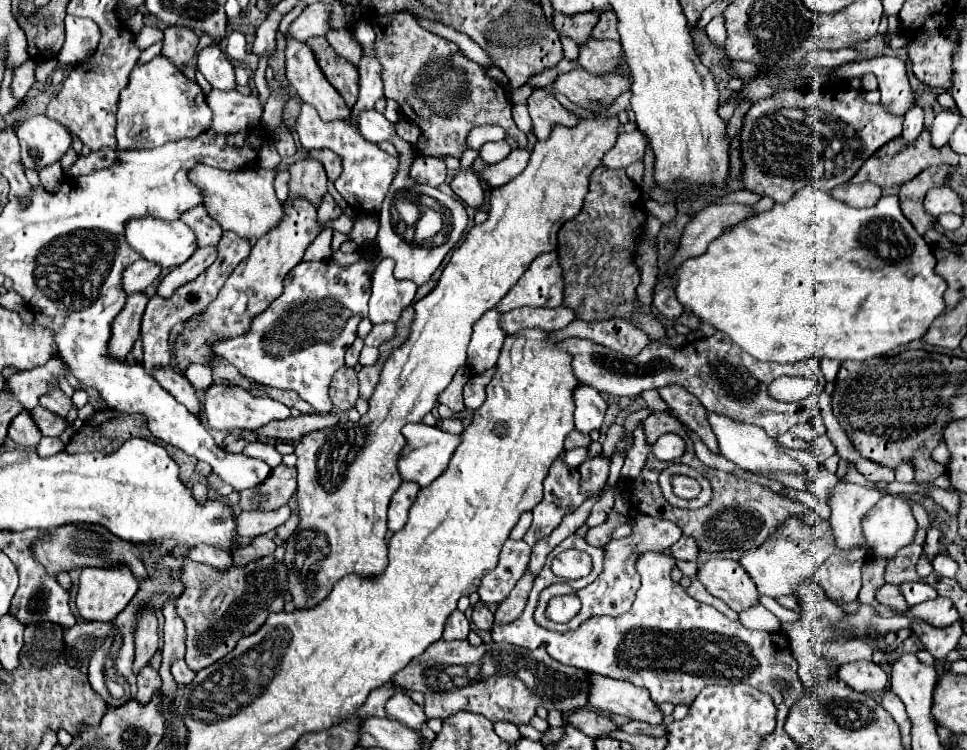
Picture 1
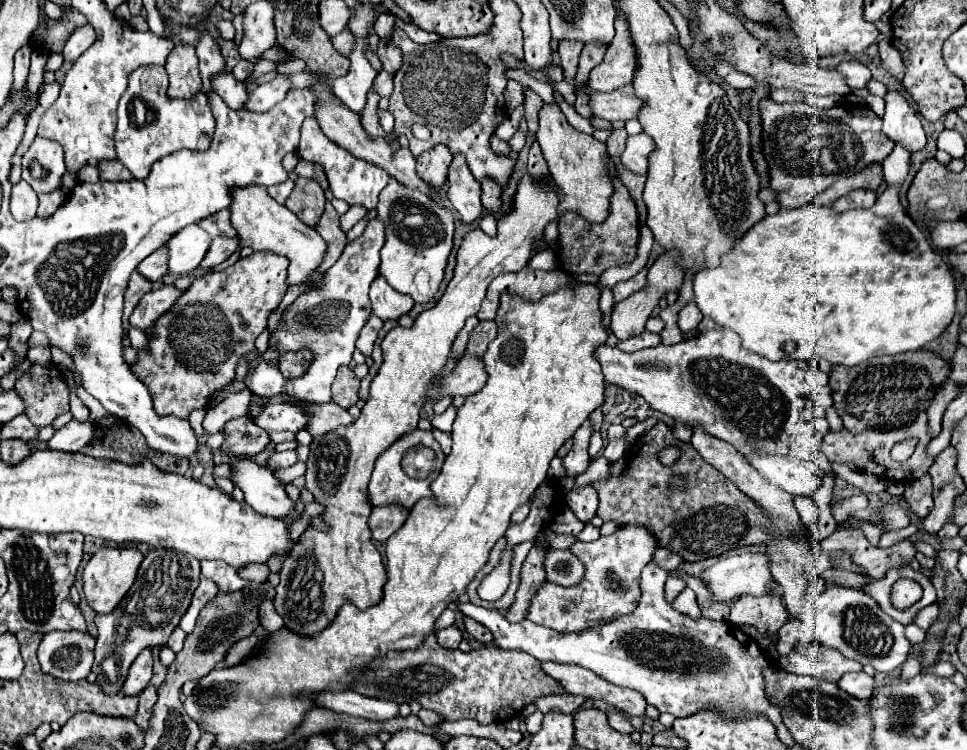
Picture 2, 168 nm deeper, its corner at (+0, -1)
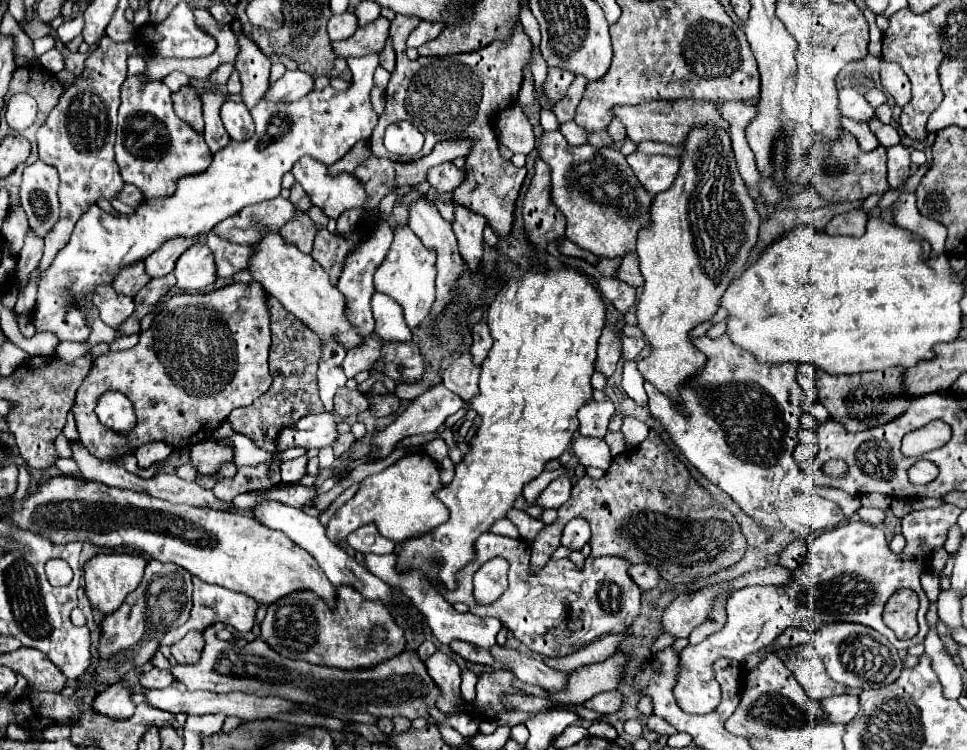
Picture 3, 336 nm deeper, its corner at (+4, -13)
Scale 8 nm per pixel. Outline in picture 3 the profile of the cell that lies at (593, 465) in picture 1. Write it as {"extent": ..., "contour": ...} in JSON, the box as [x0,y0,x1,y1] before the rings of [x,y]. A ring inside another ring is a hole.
{"extent":[562,517,590,551],"contour":[[[576,517],[564,527],[564,533],[562,533],[562,545],[564,547],[580,551],[584,547],[584,543],[588,543],[588,539],[590,539],[590,527],[588,527],[586,519]]]}

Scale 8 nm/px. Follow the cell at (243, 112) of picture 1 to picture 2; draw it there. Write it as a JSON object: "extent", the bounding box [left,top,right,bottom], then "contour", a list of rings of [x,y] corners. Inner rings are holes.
{"extent":[246,73,292,113],"contour":[[[278,73],[274,79],[258,85],[250,93],[246,109],[248,111],[260,111],[260,113],[268,111],[268,109],[272,109],[276,103],[280,103],[286,97],[290,87],[292,87],[290,75],[288,73]]]}

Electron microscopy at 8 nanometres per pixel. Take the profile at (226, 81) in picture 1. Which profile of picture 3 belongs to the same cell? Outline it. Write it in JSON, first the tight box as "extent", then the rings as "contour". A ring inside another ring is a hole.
{"extent":[220,99,254,141],"contour":[[[228,99],[222,105],[220,117],[222,117],[222,123],[232,139],[244,141],[254,135],[254,123],[252,123],[250,111],[244,107],[244,103],[236,103],[236,101]]]}

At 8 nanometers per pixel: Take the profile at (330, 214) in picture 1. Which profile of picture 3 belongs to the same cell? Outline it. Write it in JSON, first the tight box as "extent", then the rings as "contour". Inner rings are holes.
{"extent":[312,227,356,285],"contour":[[[320,227],[314,239],[314,251],[312,257],[322,265],[322,269],[328,273],[330,283],[336,285],[340,271],[344,267],[344,257],[356,247],[350,239],[344,239],[336,233],[330,233],[326,227]]]}

